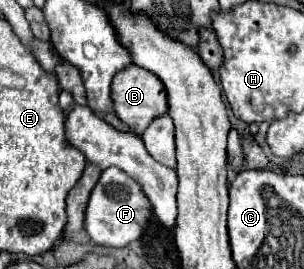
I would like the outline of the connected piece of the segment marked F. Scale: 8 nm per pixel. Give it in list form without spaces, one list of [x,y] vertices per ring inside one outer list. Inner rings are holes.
[[[108,168],[102,172],[98,184],[94,186],[94,192],[90,194],[84,226],[94,244],[124,248],[144,234],[152,214],[154,214],[154,208],[146,198],[144,190],[140,188],[140,184],[120,168]]]

